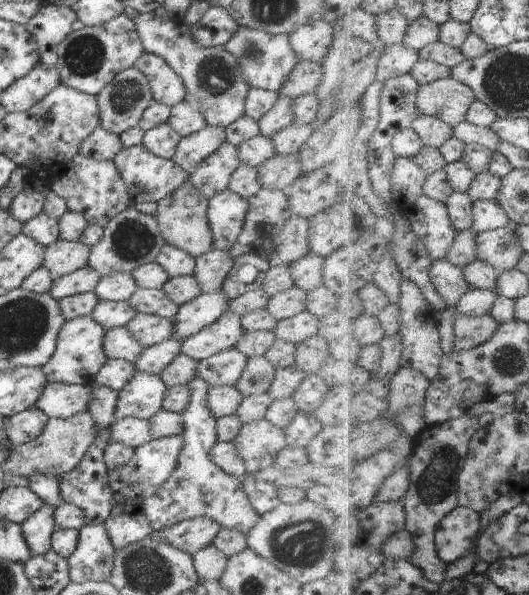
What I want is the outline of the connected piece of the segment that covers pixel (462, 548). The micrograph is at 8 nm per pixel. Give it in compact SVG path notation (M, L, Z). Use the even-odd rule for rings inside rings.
M461 505L441 520L435 542L443 560L451 564L478 546L479 519L479 512Z

